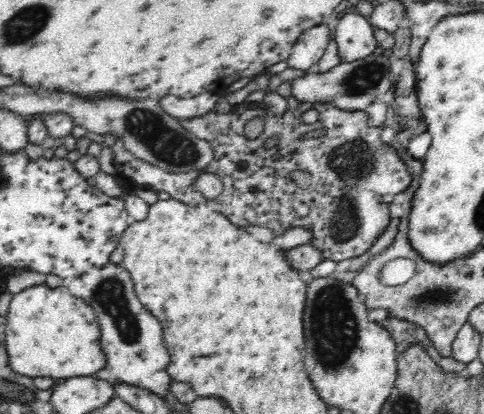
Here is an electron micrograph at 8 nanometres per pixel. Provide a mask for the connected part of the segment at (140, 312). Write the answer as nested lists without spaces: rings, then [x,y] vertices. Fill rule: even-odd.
[[[109,261],[107,265],[93,267],[75,279],[65,279],[62,285],[67,287],[71,295],[83,299],[95,311],[100,325],[100,348],[105,363],[93,376],[111,384],[117,381],[139,384],[159,392],[165,398],[172,378],[167,371],[171,355],[163,339],[163,325],[159,317],[139,301],[131,275],[123,263]]]

